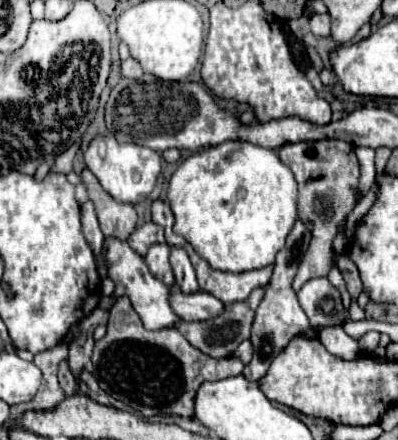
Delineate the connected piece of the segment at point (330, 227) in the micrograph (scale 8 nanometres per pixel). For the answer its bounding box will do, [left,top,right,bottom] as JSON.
[279,139,361,291]

